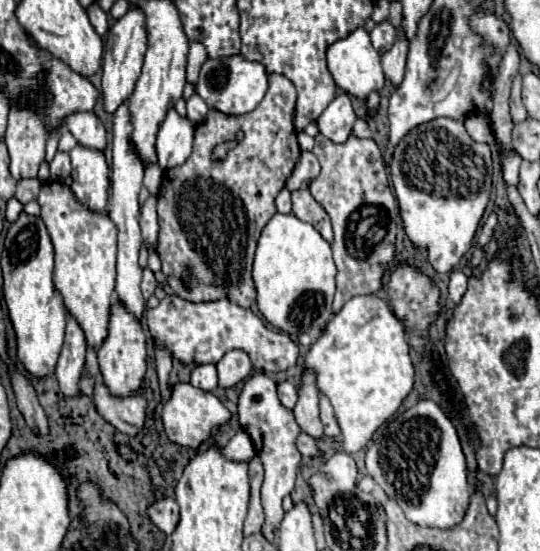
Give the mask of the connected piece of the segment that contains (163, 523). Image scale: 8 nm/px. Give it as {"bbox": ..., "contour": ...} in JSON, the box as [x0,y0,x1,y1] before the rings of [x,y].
{"bbox":[146,497,180,535],"contour":[[[162,497],[162,499],[152,501],[146,509],[146,515],[166,535],[170,535],[174,531],[174,527],[178,525],[178,519],[180,519],[178,517],[178,503],[172,497]]]}

